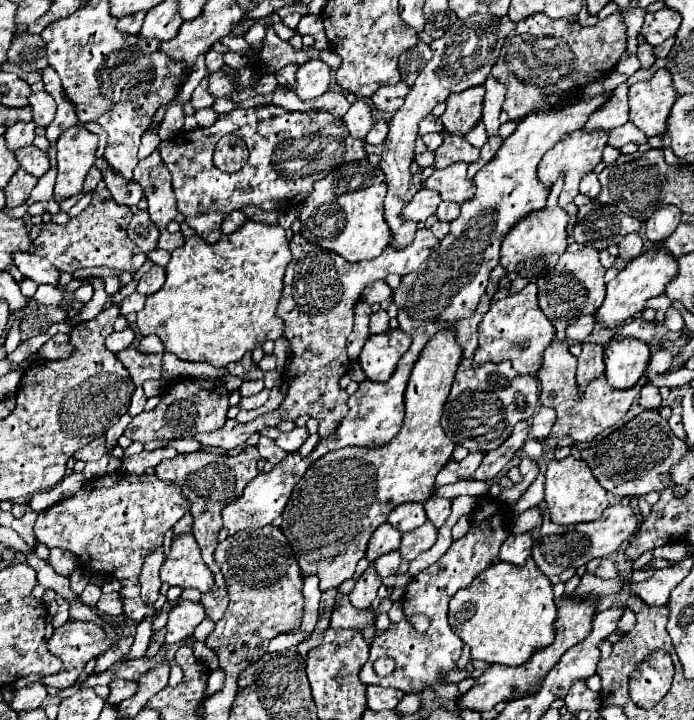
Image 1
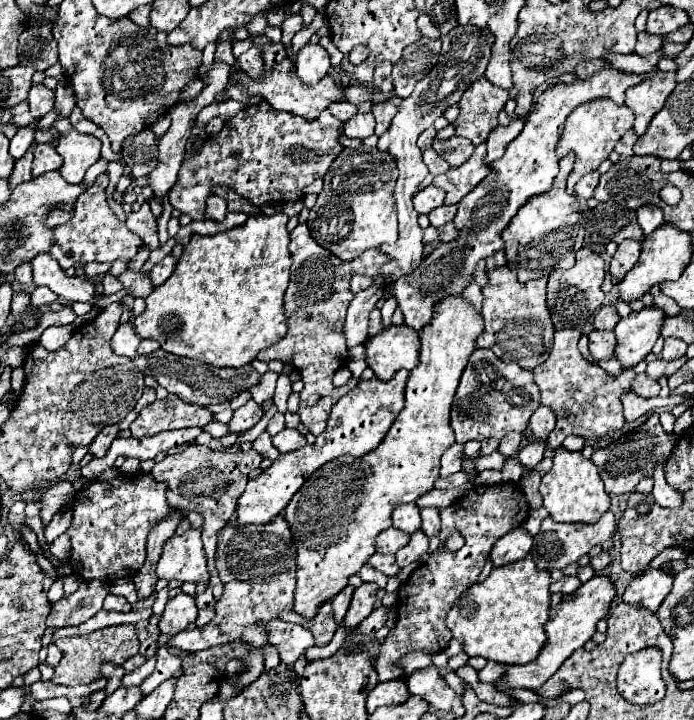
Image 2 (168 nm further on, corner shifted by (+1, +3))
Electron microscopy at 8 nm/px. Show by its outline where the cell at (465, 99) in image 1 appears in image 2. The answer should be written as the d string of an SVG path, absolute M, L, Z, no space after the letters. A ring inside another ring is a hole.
M486 77L468 87L460 99L460 115L454 121L456 135L480 145L498 127L498 113L504 109L508 93L490 83Z

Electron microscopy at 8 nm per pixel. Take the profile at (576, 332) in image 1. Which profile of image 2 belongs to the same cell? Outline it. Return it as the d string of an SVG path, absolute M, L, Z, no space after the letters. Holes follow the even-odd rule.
M604 305L596 315L594 315L594 329L614 329L616 323L620 321L620 315L614 305Z

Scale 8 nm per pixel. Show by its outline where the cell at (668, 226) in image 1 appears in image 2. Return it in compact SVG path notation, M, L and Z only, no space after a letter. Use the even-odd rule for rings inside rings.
M644 205L636 211L636 215L638 215L638 225L644 229L644 235L650 235L654 229L658 229L664 223L664 215L660 207Z

